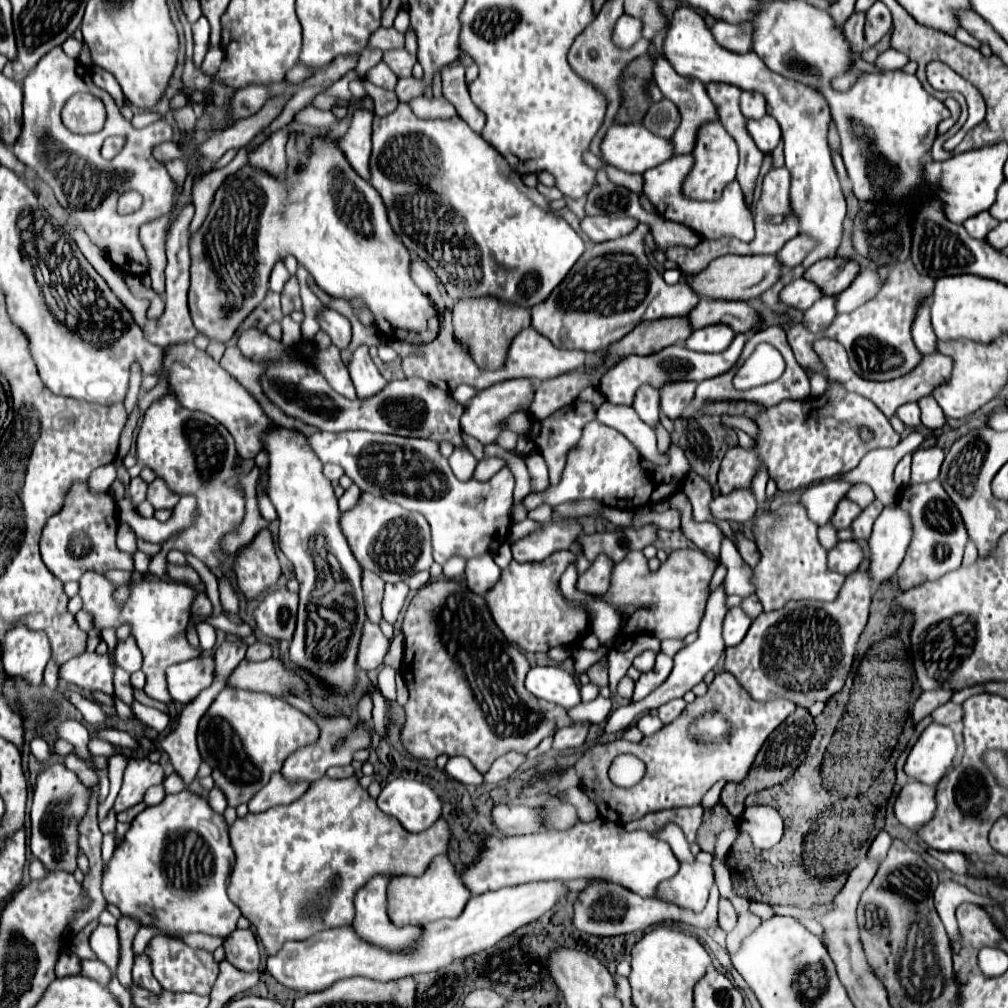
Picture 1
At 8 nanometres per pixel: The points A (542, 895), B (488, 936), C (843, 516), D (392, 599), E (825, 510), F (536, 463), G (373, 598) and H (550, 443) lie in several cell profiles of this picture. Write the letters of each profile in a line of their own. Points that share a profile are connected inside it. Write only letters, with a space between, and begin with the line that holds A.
A B
C
D
E
F
G
H

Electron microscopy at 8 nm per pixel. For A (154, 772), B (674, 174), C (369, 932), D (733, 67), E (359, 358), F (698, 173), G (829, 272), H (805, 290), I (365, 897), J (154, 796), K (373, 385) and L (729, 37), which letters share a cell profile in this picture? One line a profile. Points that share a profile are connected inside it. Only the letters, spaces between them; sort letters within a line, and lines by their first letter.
A
B
C I
D
E K
F
G
H
J
L

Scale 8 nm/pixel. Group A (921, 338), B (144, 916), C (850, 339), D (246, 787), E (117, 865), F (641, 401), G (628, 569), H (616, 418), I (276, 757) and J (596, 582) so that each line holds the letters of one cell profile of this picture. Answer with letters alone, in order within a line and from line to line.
A
B E
C
D I
F
G
H
J

